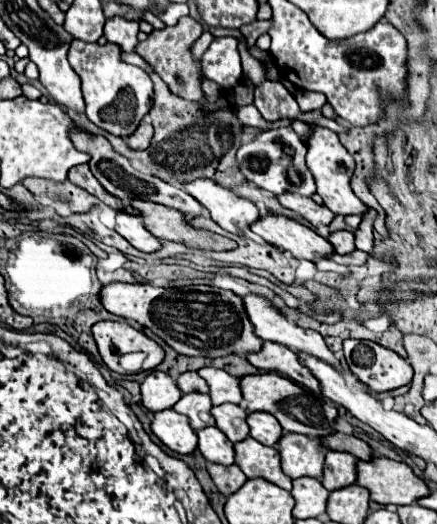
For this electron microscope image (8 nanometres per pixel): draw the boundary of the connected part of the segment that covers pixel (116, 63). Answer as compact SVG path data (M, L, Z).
M73 39L67 59L75 73L81 77L81 89L87 107L85 115L89 117L89 121L113 135L127 137L137 129L137 125L153 105L153 81L141 67L125 63L121 55L123 49L115 43L99 45Z

